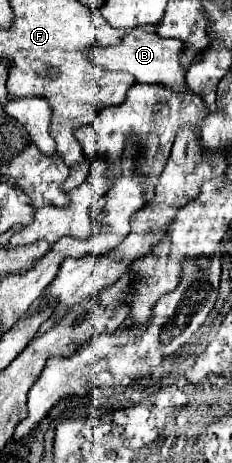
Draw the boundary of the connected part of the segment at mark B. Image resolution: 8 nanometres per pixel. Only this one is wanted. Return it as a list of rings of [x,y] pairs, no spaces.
[[[133,28],[127,30],[123,44],[111,46],[111,48],[101,48],[95,46],[95,50],[89,52],[91,62],[105,66],[105,70],[125,70],[137,78],[141,84],[157,84],[163,86],[171,92],[191,92],[191,88],[185,82],[185,66],[181,64],[181,56],[185,54],[185,42],[179,40],[165,40],[159,38],[153,32],[147,32],[145,28]]]

